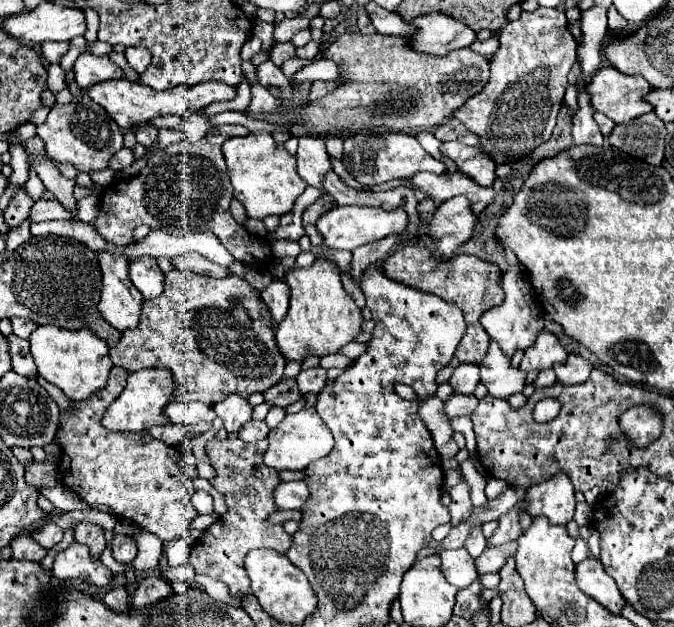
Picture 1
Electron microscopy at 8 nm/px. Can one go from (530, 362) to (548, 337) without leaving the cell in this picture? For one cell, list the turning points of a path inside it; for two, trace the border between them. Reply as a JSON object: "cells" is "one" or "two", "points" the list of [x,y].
{"cells":"one","points":[[540,351]]}

